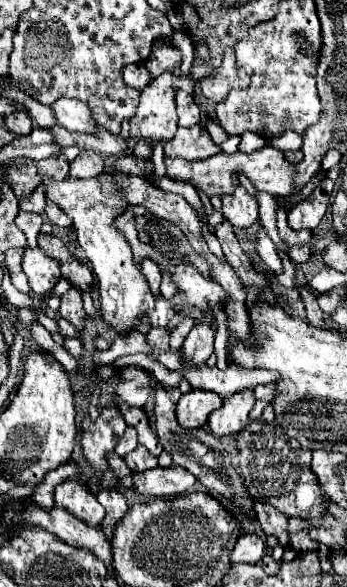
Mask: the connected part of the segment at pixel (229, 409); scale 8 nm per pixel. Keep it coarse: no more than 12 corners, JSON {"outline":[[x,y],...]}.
{"outline":[[253,391],[223,399],[209,415],[209,431],[227,439],[243,431],[255,403]]}

